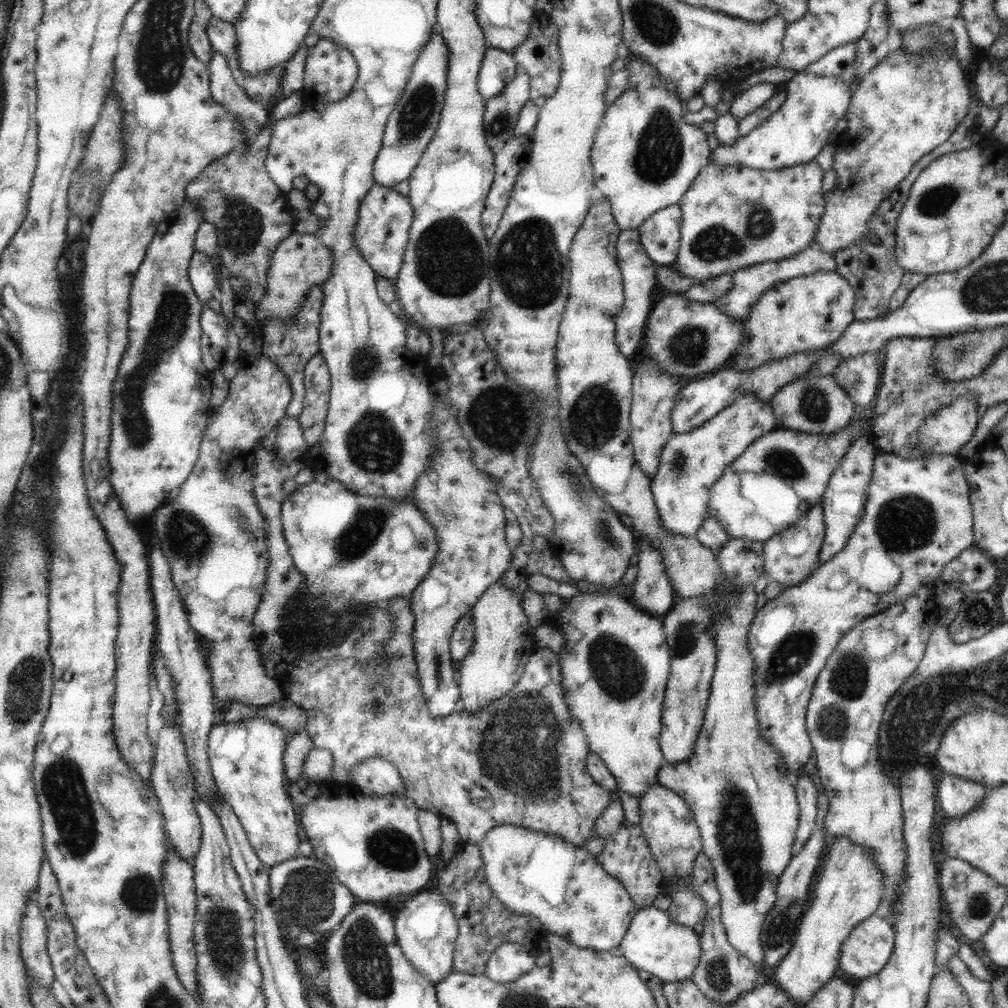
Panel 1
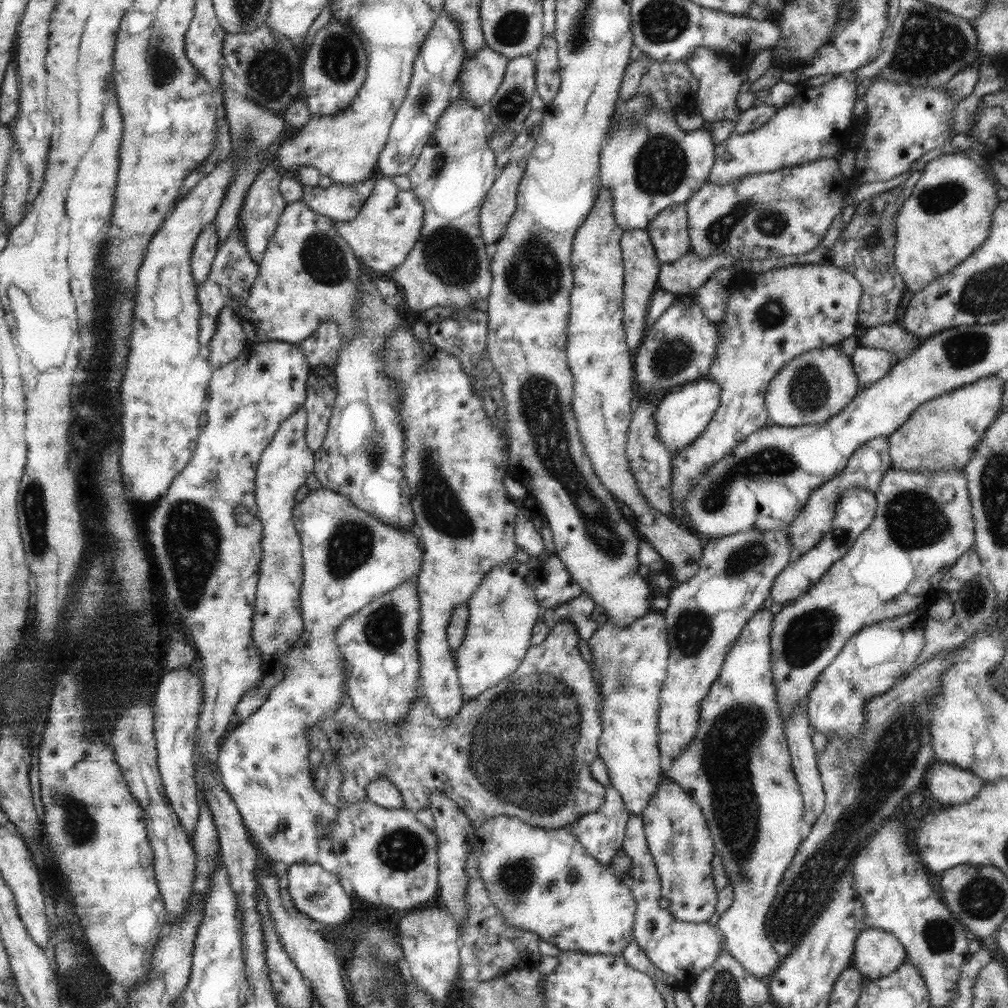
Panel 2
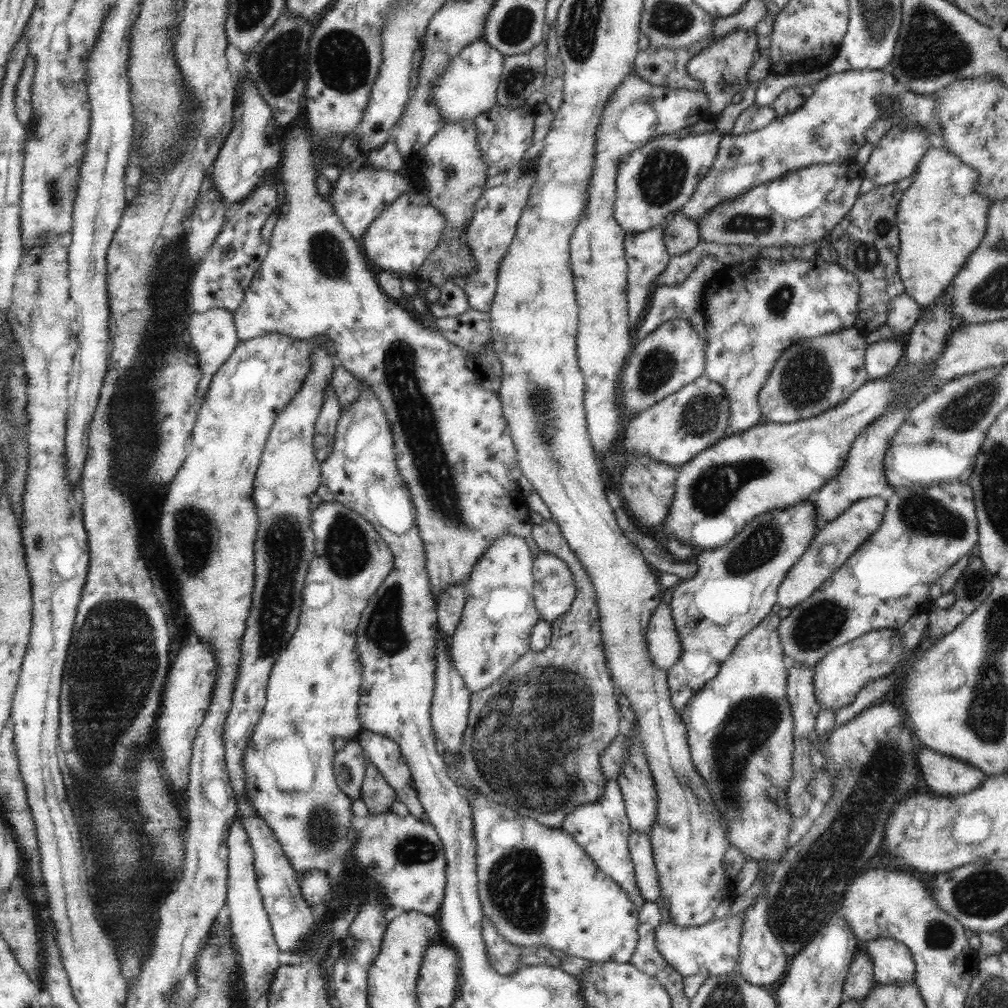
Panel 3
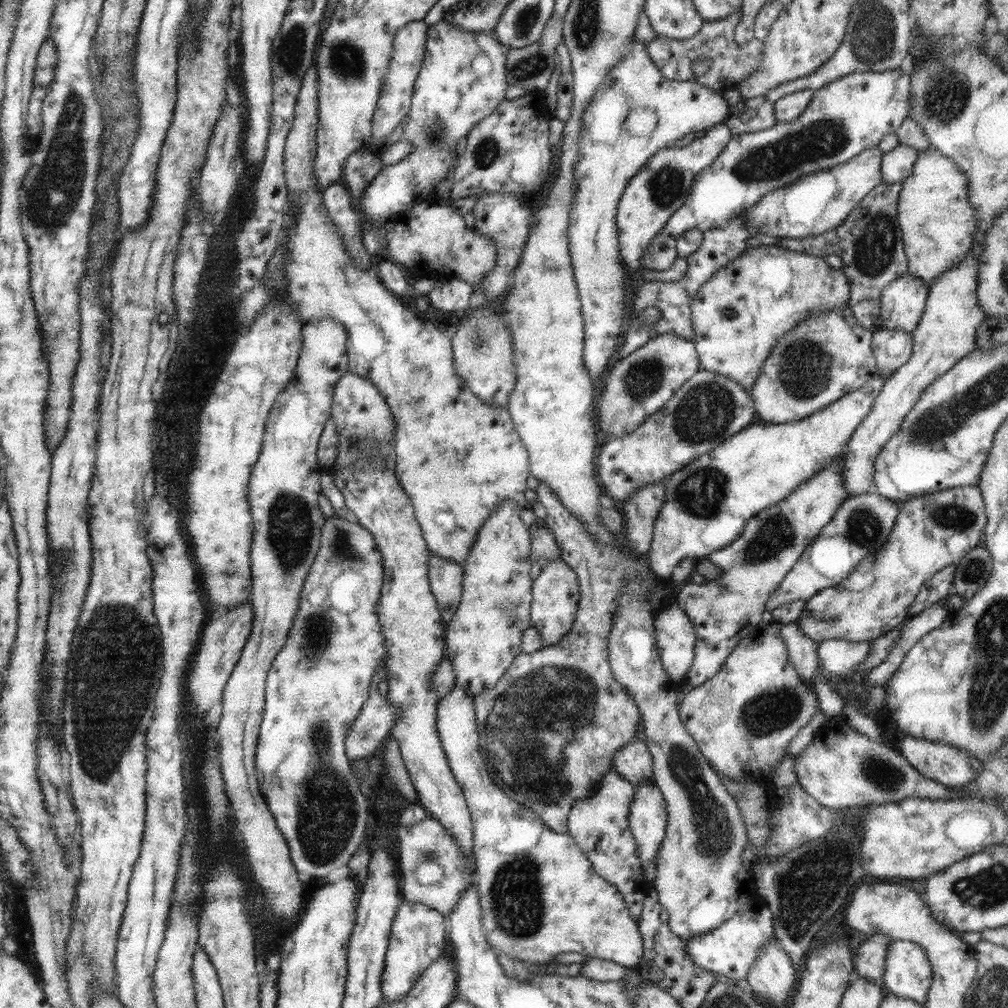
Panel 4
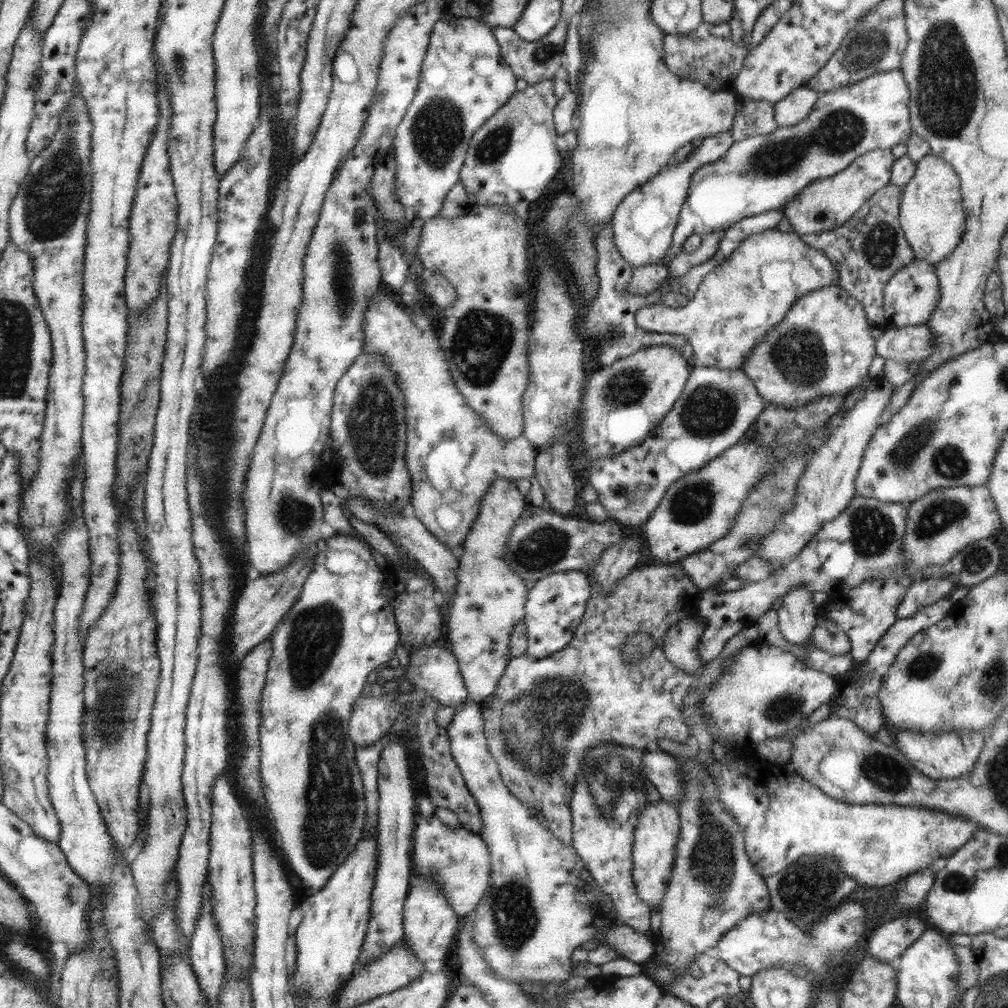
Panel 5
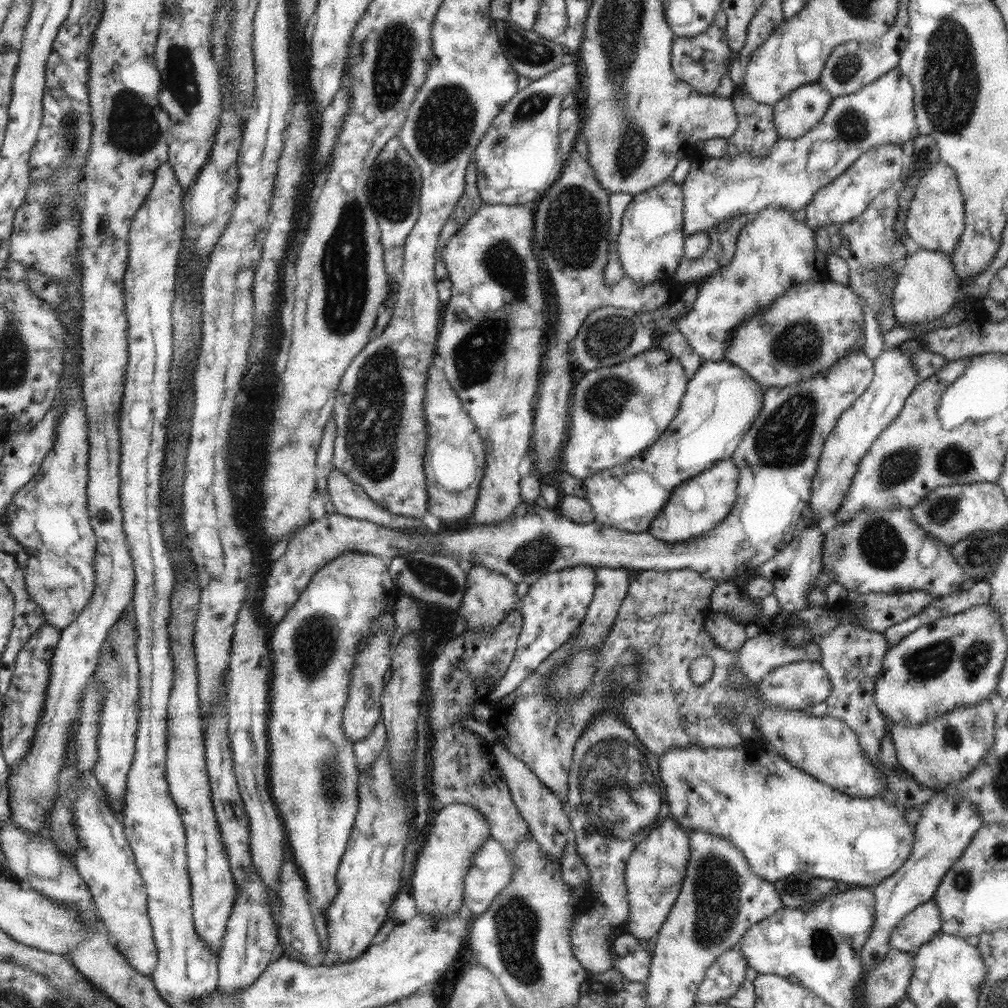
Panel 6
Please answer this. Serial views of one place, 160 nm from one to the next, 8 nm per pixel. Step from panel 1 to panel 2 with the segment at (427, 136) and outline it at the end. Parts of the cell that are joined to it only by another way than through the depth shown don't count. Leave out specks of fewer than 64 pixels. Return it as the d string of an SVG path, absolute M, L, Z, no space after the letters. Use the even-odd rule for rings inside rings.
M444 10L422 45L407 88L406 98L395 112L387 144L379 152L377 175L384 177L407 175L412 170L422 154L422 149L427 145L430 135L434 132L436 122L452 102L456 92L455 85L464 61L465 48L460 29L457 27L455 18Z

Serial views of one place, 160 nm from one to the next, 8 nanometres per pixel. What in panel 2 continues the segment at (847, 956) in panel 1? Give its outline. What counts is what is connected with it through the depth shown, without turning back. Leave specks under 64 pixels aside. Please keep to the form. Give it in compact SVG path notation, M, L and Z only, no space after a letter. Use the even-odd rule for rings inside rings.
M864 928L857 936L851 966L856 967L866 978L877 979L893 973L907 957L903 944L892 934L877 928Z

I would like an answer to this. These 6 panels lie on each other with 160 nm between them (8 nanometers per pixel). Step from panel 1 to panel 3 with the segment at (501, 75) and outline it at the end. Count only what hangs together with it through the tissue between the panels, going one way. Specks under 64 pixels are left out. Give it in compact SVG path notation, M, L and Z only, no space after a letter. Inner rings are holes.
M482 39L470 43L457 56L451 57L446 72L431 86L430 96L441 112L442 120L449 123L474 120L497 104L496 91L503 71L503 57L500 51Z

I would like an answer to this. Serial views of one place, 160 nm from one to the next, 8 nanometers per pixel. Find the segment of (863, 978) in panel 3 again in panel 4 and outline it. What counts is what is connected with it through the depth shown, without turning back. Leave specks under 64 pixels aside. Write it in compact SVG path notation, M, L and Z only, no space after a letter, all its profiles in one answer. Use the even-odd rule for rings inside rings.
M875 934L868 936L868 939L858 946L855 955L856 964L853 964L858 976L867 978L874 984L883 984L887 946L892 939L894 938L885 934Z

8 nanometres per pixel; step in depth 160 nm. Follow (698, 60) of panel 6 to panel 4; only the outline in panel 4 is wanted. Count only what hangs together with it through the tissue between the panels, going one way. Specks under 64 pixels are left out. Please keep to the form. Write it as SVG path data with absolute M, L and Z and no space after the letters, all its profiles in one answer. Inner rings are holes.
M741 12L731 14L723 19L704 21L700 30L692 37L683 40L656 37L647 44L647 53L652 62L660 69L664 78L675 81L692 81L708 88L724 92L734 88L748 78L762 62L763 41L750 41L745 45L735 42L735 29L741 21ZM696 59L708 60L708 69L700 76L692 70Z

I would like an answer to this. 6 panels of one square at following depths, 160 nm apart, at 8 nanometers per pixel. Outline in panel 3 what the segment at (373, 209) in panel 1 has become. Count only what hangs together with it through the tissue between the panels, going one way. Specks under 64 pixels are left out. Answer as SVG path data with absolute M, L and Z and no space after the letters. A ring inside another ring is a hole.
M414 190L402 193L367 226L362 235L364 255L383 271L410 276L426 262L430 251L435 249L445 224L443 214L429 203L427 197Z

